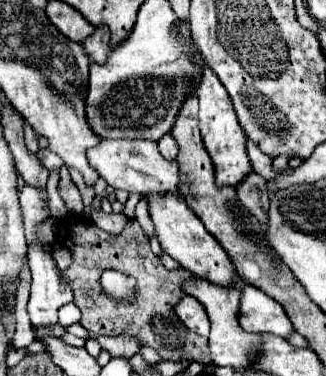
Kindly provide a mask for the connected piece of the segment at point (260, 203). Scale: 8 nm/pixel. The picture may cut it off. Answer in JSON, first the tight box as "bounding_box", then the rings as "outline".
{"bounding_box":[237,172,269,222],"outline":[[[251,172],[251,176],[245,176],[241,180],[237,186],[237,198],[259,222],[267,222],[265,216],[269,208],[269,194],[265,192],[265,180],[261,180],[257,172]]]}

